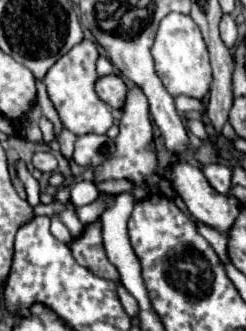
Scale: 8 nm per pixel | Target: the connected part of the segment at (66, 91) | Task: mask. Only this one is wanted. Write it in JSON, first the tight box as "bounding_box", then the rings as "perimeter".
{"bounding_box":[43,40,113,136],"perimeter":[[[91,40],[79,42],[75,48],[71,48],[65,56],[61,56],[47,72],[43,78],[43,84],[47,88],[49,100],[53,102],[63,128],[71,130],[75,136],[83,134],[105,134],[113,126],[113,116],[111,116],[111,106],[107,106],[95,92],[95,82],[97,82],[97,70],[95,62],[99,58],[99,52]]]}

